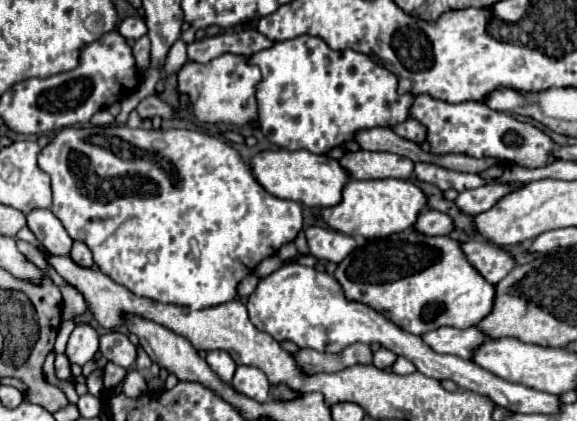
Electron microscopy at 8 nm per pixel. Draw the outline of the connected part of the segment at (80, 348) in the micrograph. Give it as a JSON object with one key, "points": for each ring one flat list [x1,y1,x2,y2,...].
{"points":[[76,324,68,338,66,356,70,362,82,366,94,358,98,352,98,332,90,324]]}

